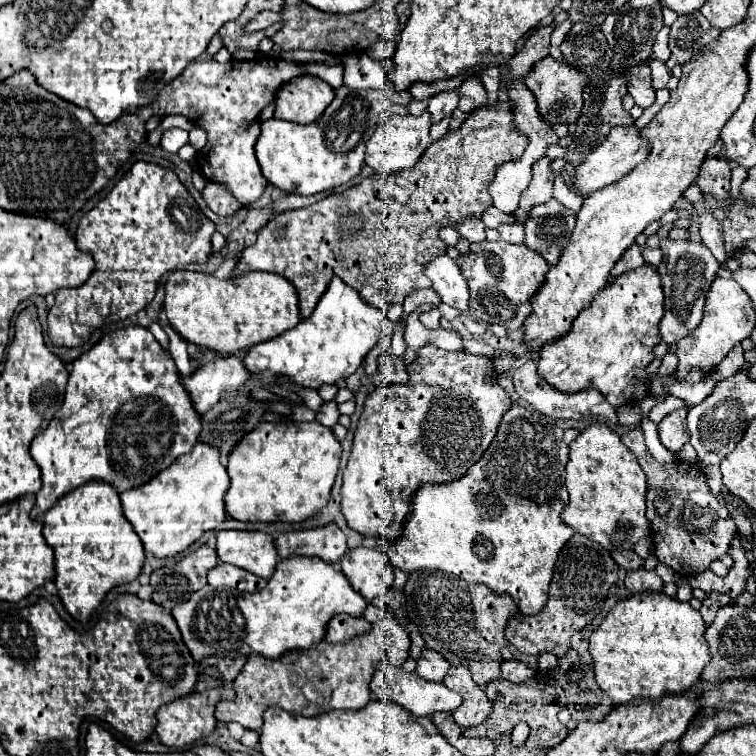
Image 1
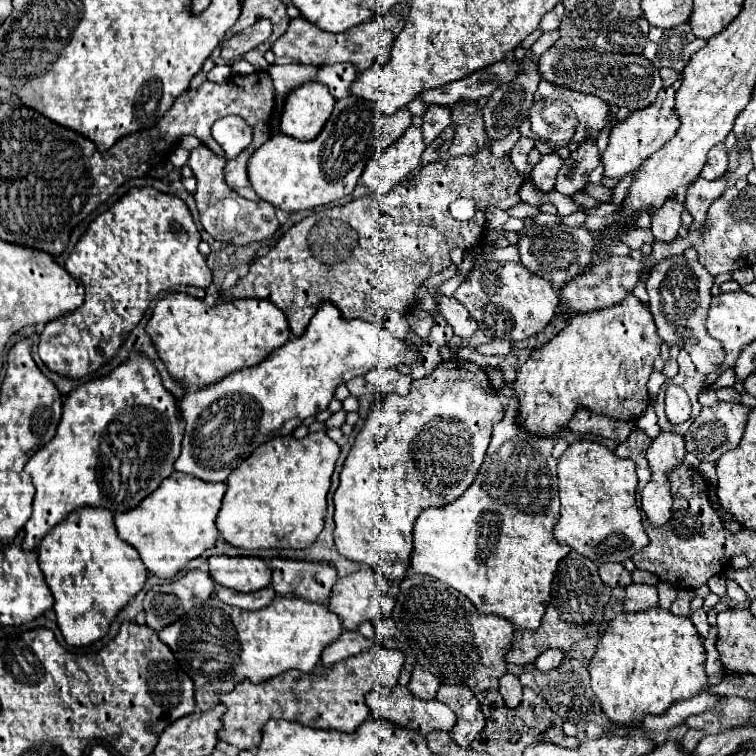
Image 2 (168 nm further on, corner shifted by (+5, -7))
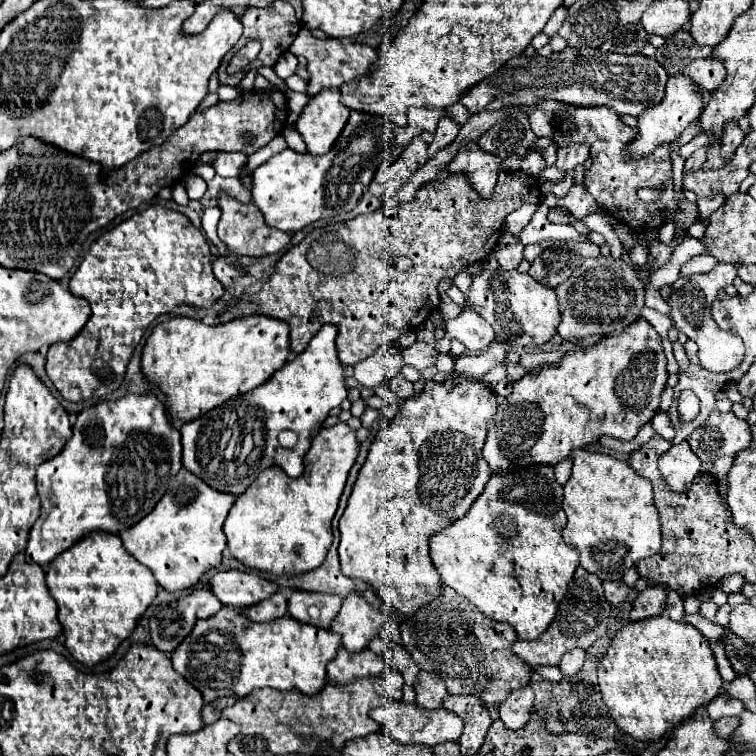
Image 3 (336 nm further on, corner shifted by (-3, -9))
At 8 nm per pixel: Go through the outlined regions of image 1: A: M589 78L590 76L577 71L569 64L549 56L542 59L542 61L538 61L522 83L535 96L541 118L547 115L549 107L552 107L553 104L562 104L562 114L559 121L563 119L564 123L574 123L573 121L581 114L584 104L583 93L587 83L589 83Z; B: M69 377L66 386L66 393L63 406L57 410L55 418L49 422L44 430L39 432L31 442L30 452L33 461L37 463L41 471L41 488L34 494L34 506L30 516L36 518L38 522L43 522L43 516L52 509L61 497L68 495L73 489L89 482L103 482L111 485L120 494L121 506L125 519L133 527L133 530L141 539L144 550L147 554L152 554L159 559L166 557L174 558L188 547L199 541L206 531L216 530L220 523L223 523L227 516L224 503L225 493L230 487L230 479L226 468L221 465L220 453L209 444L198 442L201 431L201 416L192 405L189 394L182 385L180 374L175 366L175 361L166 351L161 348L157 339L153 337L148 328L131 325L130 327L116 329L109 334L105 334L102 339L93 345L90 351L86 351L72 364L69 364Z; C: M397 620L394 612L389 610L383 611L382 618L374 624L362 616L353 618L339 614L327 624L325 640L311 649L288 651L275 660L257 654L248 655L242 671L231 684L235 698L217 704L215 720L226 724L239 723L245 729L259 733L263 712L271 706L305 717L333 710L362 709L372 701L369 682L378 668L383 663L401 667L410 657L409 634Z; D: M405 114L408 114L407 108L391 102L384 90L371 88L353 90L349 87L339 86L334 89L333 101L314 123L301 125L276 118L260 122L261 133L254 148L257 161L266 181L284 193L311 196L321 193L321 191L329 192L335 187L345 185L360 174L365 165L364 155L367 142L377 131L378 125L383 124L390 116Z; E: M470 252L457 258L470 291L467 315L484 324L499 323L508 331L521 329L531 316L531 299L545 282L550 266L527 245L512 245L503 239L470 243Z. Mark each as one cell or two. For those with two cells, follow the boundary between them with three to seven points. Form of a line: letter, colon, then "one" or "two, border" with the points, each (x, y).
A: one
B: two, border (197, 441), (189, 452), (177, 457), (145, 484), (140, 484), (120, 494)
C: two, border (372, 624), (368, 631), (354, 636), (350, 640), (337, 644), (332, 644), (325, 640)
D: one
E: one

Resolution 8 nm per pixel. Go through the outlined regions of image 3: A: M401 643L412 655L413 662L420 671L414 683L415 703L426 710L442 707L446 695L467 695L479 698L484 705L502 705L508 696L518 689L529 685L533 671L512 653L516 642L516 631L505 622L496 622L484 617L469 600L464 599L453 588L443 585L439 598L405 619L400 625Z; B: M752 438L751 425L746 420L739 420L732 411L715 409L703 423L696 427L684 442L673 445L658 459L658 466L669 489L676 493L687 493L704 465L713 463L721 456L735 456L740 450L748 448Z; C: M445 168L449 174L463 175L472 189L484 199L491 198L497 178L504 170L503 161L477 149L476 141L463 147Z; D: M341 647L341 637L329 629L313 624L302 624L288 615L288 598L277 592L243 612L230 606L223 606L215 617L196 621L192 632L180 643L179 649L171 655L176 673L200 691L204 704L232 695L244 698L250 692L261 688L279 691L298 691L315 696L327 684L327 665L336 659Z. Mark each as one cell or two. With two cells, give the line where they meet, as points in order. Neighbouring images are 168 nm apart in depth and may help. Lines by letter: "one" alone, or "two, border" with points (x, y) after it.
A: two, border (420, 669), (427, 670), (438, 676), (443, 681), (447, 694)
B: two, border (687, 440), (691, 451), (704, 464)
C: one
D: two, border (242, 613), (254, 621), (271, 621), (287, 615)

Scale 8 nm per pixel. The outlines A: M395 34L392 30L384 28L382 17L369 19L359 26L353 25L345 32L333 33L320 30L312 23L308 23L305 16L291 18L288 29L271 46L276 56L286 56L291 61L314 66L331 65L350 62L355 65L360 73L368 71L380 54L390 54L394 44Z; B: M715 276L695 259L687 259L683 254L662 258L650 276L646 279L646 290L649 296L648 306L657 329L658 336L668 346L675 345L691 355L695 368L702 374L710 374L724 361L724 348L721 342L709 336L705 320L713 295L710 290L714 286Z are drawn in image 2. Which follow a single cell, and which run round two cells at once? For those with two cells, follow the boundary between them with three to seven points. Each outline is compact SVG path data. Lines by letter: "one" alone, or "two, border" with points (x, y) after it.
A: one
B: one

